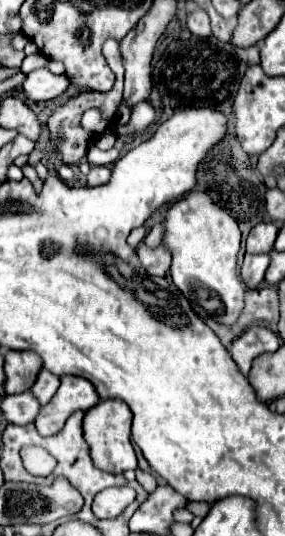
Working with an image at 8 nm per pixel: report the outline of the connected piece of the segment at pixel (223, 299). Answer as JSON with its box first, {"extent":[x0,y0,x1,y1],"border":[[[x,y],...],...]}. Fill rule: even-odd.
{"extent":[163,192,245,326],"border":[[[189,192],[175,202],[165,218],[163,242],[173,252],[171,278],[185,294],[191,308],[201,318],[211,318],[223,326],[233,326],[245,306],[245,284],[237,272],[237,252],[241,230],[237,222],[213,204],[207,192]]]}

